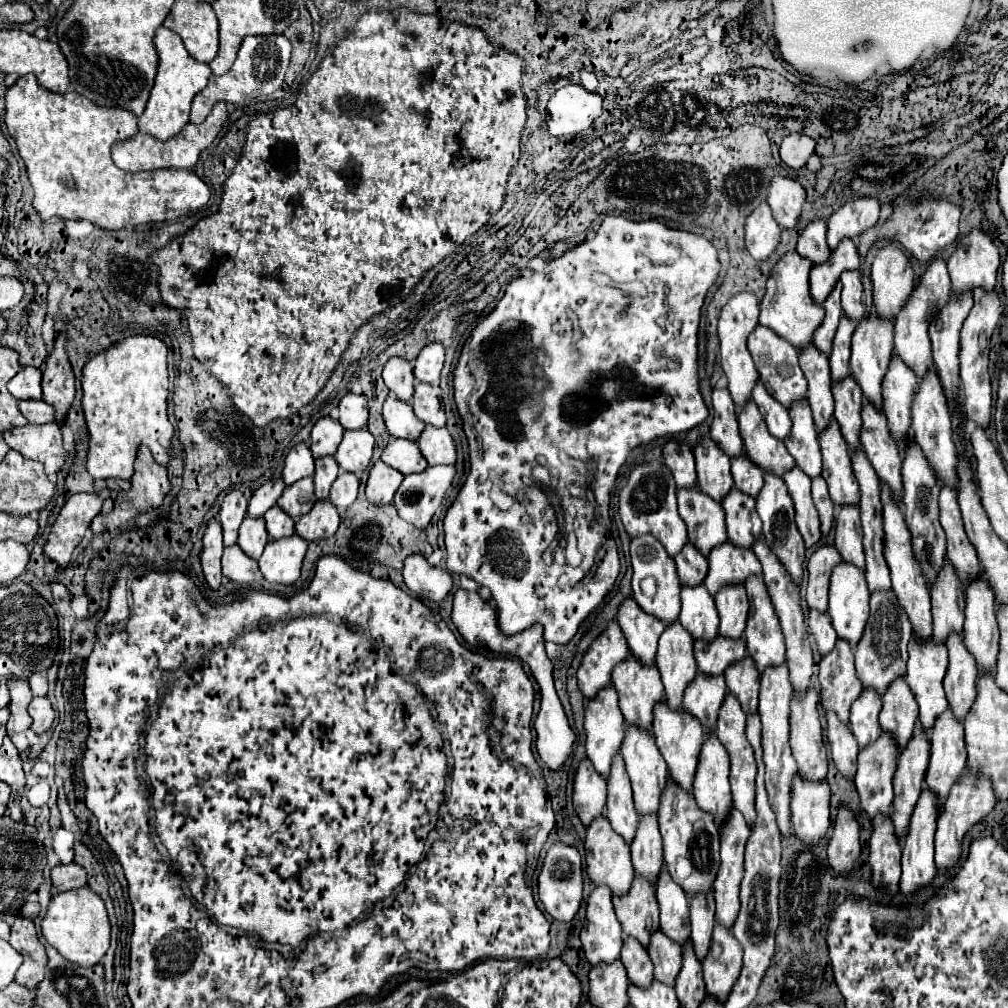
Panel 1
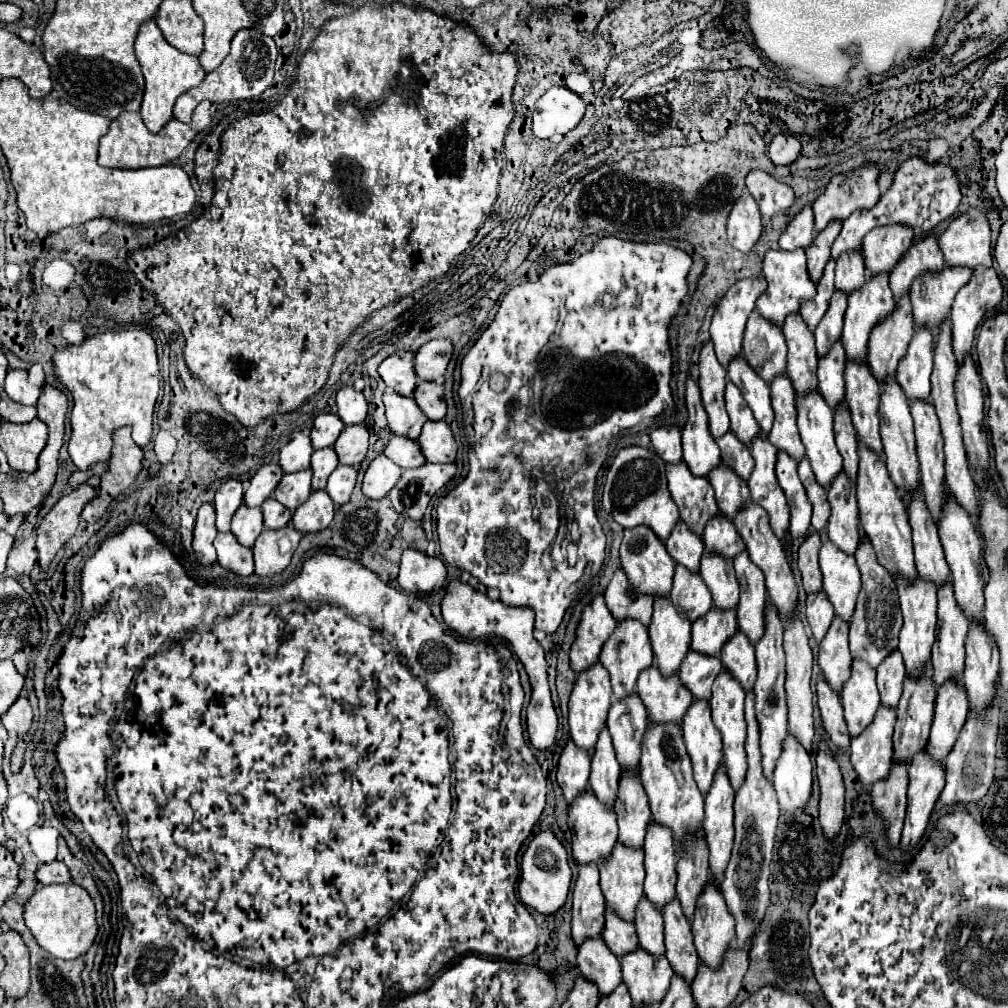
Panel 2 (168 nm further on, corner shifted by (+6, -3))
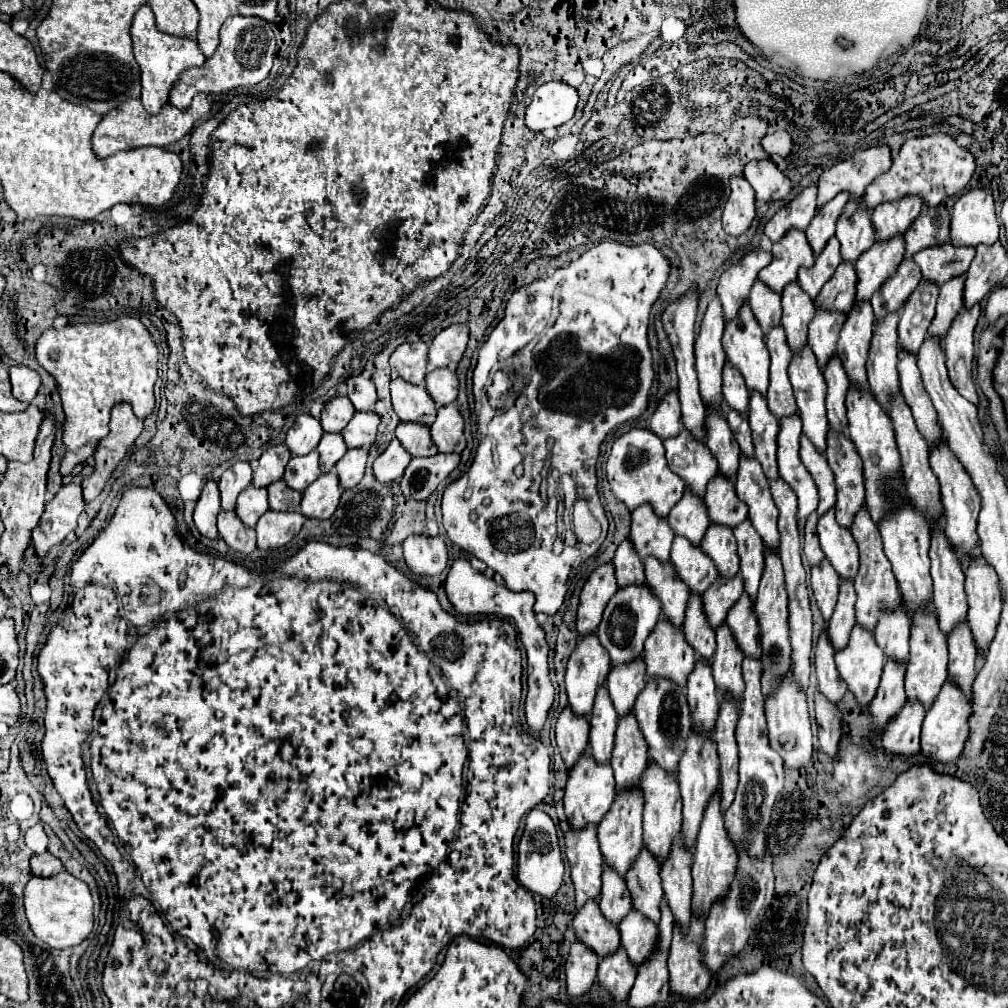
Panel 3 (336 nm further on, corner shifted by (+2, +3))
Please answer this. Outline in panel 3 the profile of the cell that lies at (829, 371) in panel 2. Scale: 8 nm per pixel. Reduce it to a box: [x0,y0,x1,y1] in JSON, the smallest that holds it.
[809,310,845,368]

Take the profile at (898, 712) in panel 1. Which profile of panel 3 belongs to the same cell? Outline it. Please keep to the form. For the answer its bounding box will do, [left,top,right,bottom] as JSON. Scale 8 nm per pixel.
[875,608,911,662]

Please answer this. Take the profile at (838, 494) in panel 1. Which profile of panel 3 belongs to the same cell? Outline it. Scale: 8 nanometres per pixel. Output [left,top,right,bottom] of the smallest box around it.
[789,348,829,454]

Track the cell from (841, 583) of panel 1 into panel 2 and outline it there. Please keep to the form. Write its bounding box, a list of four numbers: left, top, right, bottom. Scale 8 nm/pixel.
[819,538,861,622]

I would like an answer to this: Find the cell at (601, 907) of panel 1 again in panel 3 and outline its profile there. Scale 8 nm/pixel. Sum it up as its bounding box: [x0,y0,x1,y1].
[565,824,603,910]

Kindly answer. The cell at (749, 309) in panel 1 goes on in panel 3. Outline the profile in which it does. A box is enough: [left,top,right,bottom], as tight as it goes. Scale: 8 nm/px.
[717,248,771,322]

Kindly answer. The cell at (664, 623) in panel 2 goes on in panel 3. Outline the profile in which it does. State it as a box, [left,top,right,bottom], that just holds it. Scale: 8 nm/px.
[645,558,689,630]

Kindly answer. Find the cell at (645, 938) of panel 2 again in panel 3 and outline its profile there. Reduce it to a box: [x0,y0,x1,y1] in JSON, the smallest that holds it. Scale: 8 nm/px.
[627,848,663,924]

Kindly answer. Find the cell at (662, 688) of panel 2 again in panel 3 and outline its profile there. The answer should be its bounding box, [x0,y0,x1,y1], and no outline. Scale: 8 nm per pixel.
[643,620,695,686]

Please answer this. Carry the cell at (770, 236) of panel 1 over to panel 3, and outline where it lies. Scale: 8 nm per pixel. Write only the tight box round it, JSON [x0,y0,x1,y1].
[723,176,755,236]

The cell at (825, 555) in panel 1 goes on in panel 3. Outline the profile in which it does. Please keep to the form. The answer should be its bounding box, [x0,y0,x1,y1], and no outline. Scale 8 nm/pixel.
[803,512,823,566]

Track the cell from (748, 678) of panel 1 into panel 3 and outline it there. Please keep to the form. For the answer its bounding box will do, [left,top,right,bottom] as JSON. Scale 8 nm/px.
[727,594,761,658]

